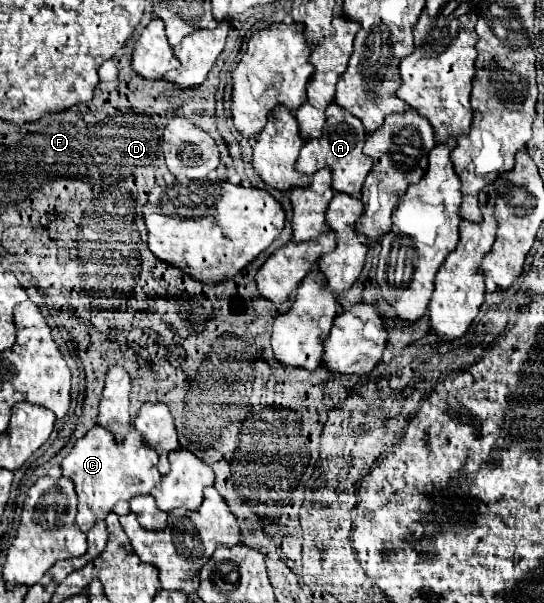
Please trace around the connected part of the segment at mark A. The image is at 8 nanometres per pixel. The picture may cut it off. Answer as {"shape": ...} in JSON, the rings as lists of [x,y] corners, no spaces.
{"shape":[[[334,103],[326,109],[326,123],[324,123],[324,133],[318,141],[308,141],[304,143],[300,157],[296,161],[296,171],[304,175],[314,175],[318,169],[328,167],[332,171],[332,189],[338,193],[346,195],[360,195],[362,183],[372,169],[372,161],[362,153],[364,147],[364,129],[362,123],[356,117],[350,117],[344,109],[338,109]]]}

